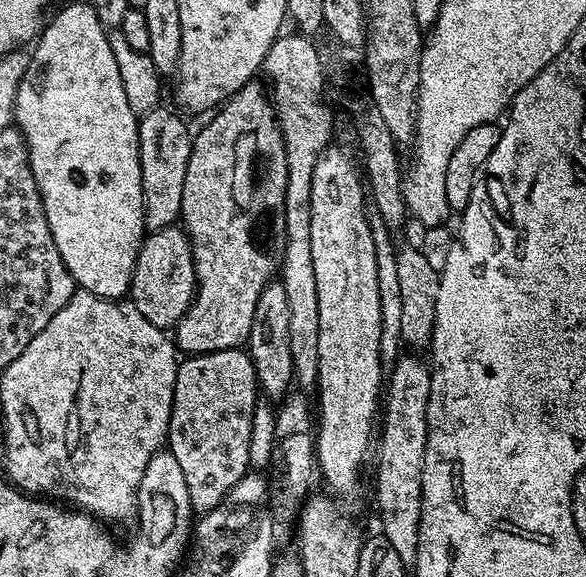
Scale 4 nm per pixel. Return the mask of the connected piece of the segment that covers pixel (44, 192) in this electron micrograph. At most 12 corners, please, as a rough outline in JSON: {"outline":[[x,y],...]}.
{"outline":[[142,176],[39,185],[83,291],[127,297],[146,235]]}

